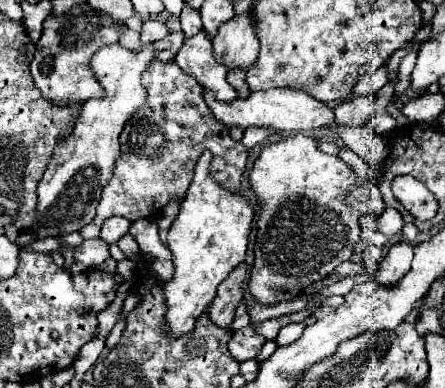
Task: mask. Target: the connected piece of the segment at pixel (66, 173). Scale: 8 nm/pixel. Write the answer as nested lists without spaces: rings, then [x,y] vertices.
[[[153,42],[141,44],[139,50],[129,50],[125,46],[107,44],[101,46],[91,60],[91,70],[97,82],[103,86],[103,98],[89,98],[75,120],[73,132],[57,146],[53,160],[49,162],[39,186],[37,186],[37,222],[25,232],[37,232],[37,238],[59,236],[63,232],[75,232],[95,216],[95,206],[99,204],[101,188],[113,174],[113,164],[119,152],[119,134],[127,120],[145,106],[147,90],[141,84],[145,68],[155,60]]]

